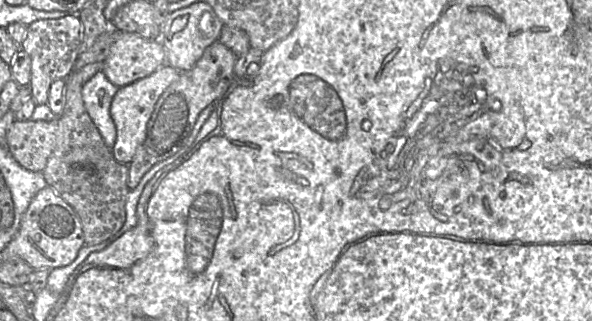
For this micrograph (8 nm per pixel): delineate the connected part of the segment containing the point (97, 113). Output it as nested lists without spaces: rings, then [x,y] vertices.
[[[103,71],[97,72],[82,85],[84,106],[107,147],[112,149],[117,131],[110,115],[112,99],[119,88],[112,84]]]

